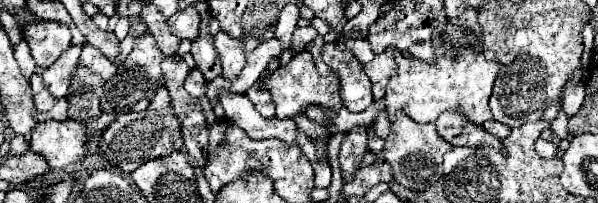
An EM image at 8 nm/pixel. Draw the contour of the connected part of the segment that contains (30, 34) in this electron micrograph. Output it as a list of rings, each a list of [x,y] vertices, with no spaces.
[[[36,17],[30,25],[20,25],[22,39],[28,41],[32,59],[38,67],[50,67],[66,49],[72,47],[70,29],[58,21]]]

